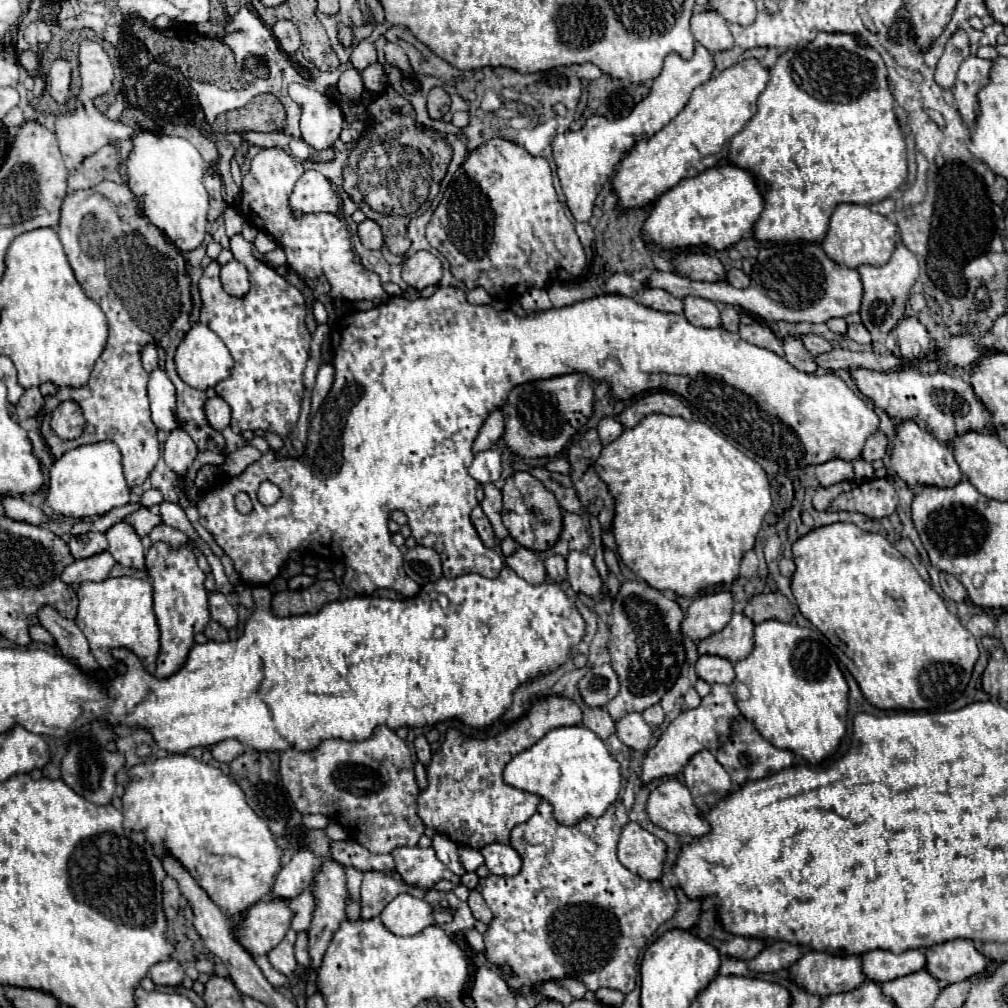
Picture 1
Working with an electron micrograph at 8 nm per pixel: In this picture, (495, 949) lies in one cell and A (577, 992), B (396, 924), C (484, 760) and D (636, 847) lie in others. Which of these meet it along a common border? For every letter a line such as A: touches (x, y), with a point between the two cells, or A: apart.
A: touches (576, 979)
B: apart
C: touches (522, 822)
D: touches (625, 866)

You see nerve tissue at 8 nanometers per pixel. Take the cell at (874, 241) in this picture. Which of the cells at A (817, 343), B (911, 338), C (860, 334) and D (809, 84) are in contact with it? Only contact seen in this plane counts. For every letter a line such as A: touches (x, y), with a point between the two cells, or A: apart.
A: apart
B: apart
C: apart
D: touches (833, 211)

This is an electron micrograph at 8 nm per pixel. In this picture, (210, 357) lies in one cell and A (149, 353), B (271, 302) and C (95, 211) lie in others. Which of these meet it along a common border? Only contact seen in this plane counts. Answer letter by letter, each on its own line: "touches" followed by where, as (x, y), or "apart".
A: apart
B: touches (225, 346)
C: touches (175, 365)

